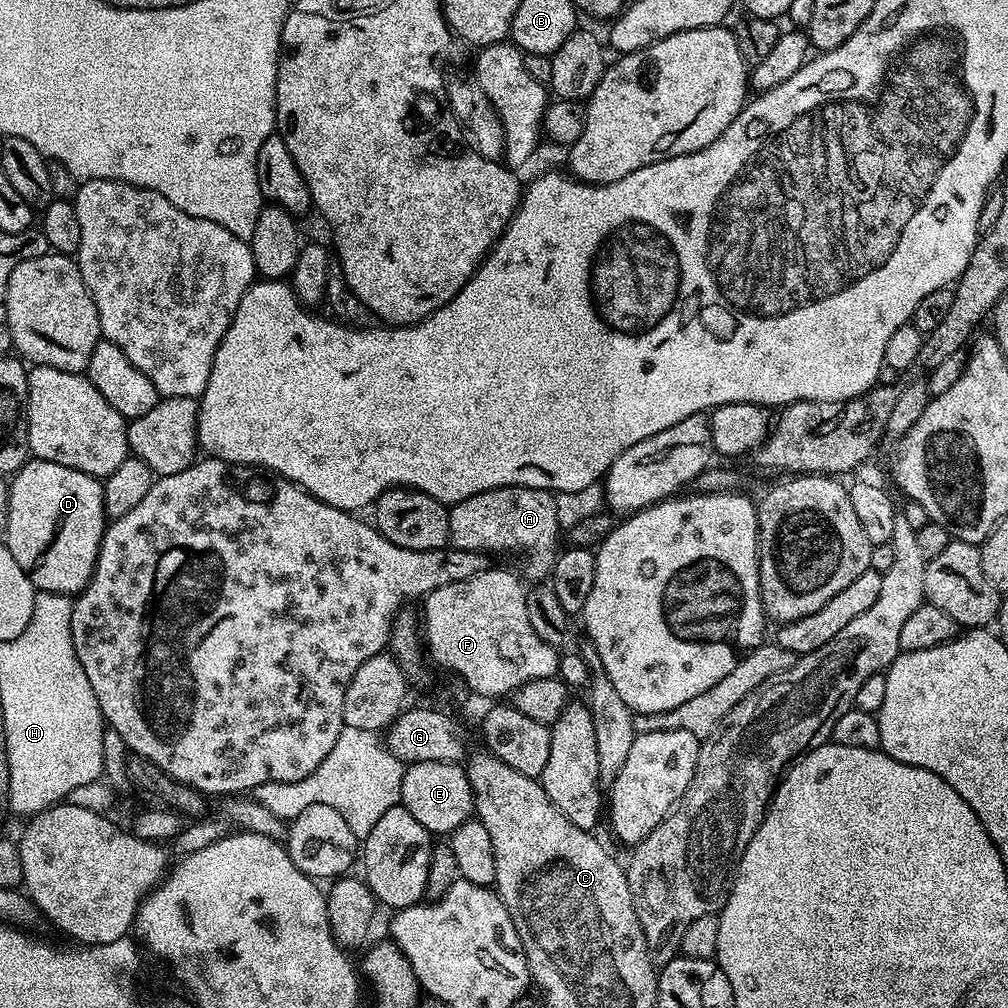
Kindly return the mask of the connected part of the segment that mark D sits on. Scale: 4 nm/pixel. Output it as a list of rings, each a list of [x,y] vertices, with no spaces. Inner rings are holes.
[[[35,458],[11,477],[6,543],[37,590],[71,597],[83,592],[92,581],[105,527],[104,486],[97,477]]]

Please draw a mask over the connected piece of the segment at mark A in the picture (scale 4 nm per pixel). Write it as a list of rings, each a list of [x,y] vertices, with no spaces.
[[[502,486],[474,494],[448,508],[451,547],[467,552],[525,552],[529,556],[527,579],[544,582],[556,565],[556,535],[562,532],[558,522],[555,495],[544,488]]]

